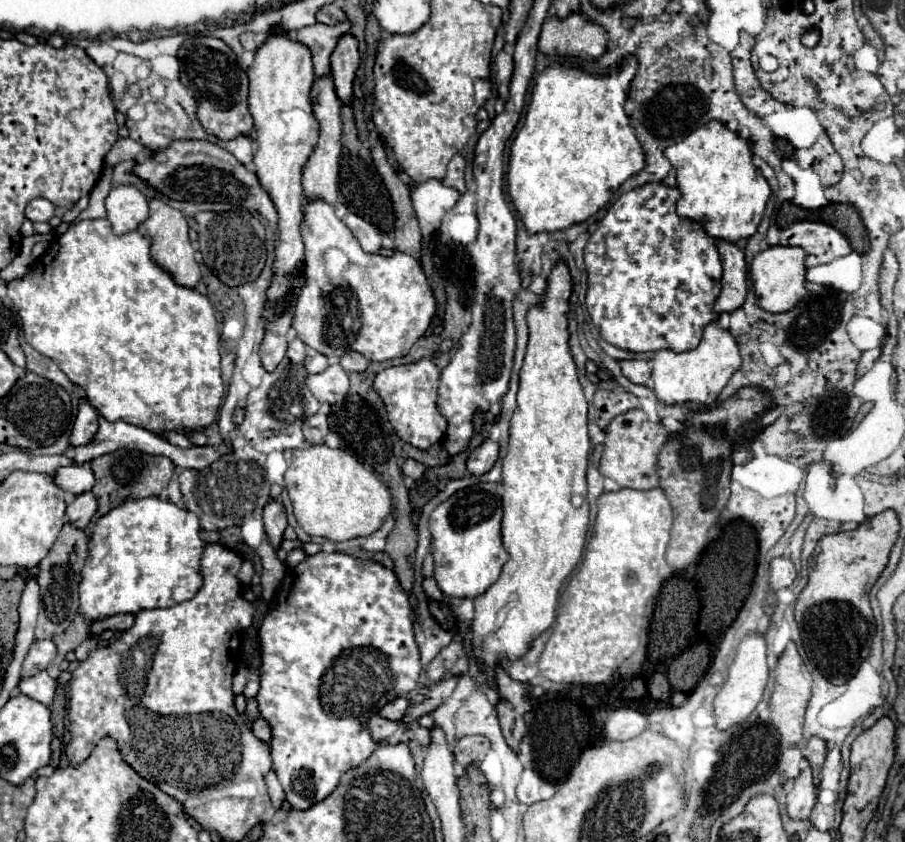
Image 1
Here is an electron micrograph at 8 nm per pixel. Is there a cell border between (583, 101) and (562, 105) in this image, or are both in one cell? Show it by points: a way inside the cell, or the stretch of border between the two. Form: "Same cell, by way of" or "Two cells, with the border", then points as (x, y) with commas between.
Same cell, by way of (572, 99)

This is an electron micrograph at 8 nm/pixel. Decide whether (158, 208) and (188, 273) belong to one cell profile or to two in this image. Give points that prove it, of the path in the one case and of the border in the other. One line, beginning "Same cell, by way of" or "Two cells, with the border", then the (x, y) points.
Same cell, by way of (174, 240)

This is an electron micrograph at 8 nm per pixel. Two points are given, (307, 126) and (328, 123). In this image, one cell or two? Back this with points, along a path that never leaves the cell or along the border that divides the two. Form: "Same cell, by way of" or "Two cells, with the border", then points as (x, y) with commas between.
Two cells, with the border (304, 198), (302, 186), (303, 167), (309, 155), (313, 152), (319, 136), (319, 122), (313, 115), (310, 100), (311, 89), (316, 76)

